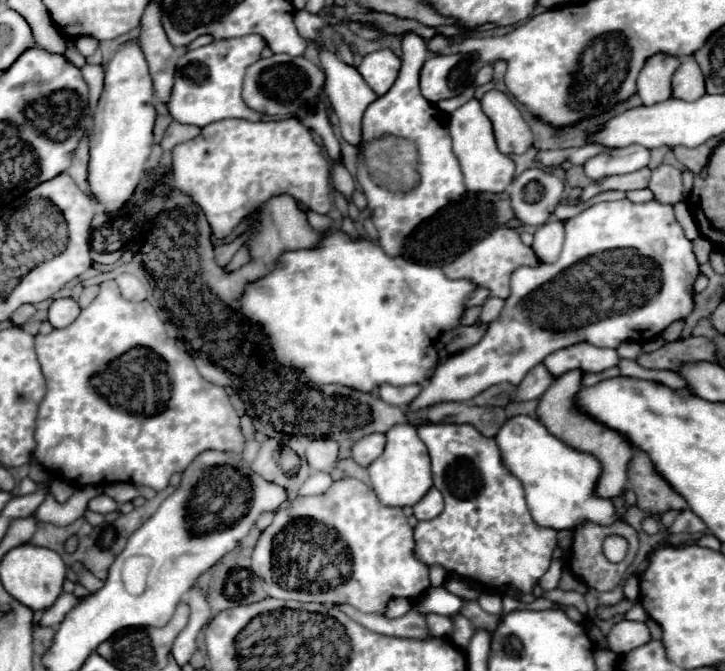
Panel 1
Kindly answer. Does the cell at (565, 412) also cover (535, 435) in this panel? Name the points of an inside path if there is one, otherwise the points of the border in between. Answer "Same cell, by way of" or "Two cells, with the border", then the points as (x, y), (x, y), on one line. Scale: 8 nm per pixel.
Two cells, with the border (534, 415), (545, 425), (546, 430), (552, 436), (558, 437), (558, 440), (565, 442), (575, 451), (593, 454), (600, 461), (602, 473), (596, 489)

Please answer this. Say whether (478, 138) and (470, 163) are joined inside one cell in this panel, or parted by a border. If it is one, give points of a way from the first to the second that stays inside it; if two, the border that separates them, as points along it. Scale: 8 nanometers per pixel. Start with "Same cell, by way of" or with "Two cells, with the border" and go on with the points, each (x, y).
Same cell, by way of (479, 151)

